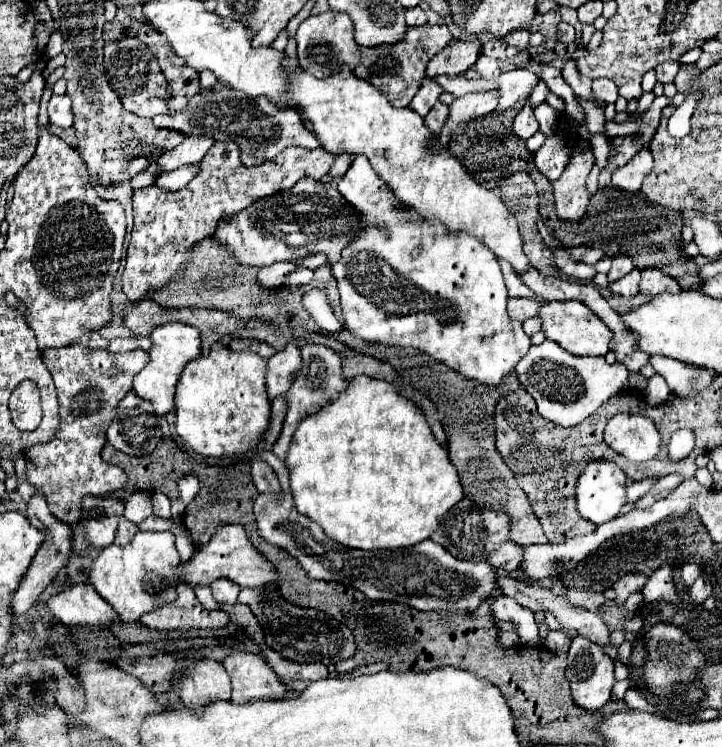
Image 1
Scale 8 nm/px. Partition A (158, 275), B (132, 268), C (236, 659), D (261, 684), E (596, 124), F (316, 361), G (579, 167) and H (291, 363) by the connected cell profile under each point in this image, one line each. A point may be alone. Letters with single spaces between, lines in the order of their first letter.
A B
C D
E
F
G
H

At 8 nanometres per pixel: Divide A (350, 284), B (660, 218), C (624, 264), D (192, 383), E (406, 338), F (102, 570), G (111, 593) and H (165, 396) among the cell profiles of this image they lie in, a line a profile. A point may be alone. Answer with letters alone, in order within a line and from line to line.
A E
B
C
D
F G
H

